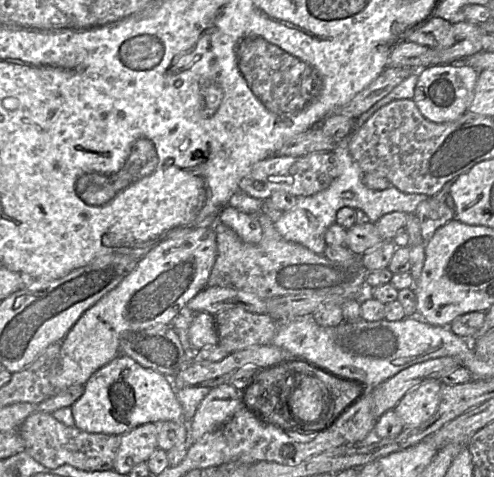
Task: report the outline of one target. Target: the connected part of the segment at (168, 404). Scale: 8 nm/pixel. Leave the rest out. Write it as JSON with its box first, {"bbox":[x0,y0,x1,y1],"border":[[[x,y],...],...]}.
{"bbox":[72,354,189,436],"border":[[[119,354],[108,364],[98,369],[86,382],[84,394],[72,405],[75,425],[84,432],[117,436],[149,422],[174,421],[189,425],[189,422],[184,418],[176,390],[172,379],[151,368],[141,366],[129,356]]]}

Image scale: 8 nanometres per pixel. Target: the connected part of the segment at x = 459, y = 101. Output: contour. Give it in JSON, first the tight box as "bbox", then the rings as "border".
{"bbox":[413,63,478,123],"border":[[[465,63],[438,64],[420,69],[414,90],[413,101],[420,113],[434,123],[453,122],[468,111],[478,70]]]}

